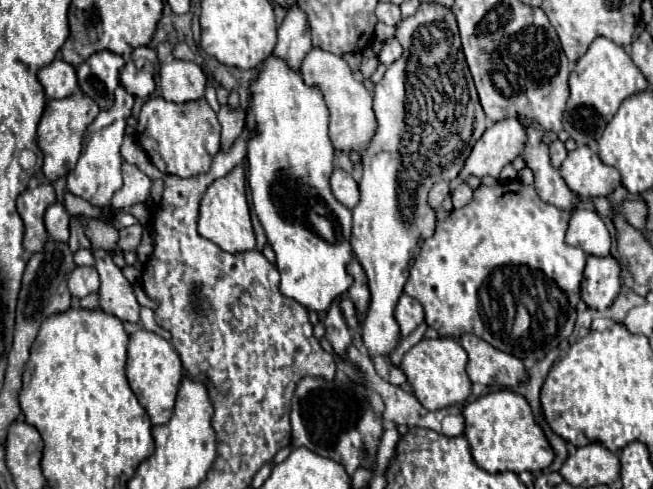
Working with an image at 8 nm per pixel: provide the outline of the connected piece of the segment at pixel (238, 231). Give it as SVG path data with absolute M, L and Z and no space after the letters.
M235 167L229 175L217 179L205 191L201 199L201 209L199 209L199 235L213 241L217 247L233 255L255 249L255 233L249 217L243 167Z

